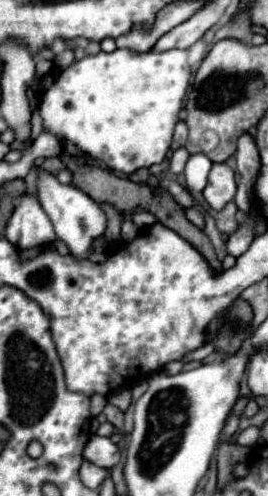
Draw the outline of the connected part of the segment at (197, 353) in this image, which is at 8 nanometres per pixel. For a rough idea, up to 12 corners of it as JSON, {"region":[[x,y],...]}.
{"region":[[212,341],[186,354],[183,361],[204,360],[215,349]]}

